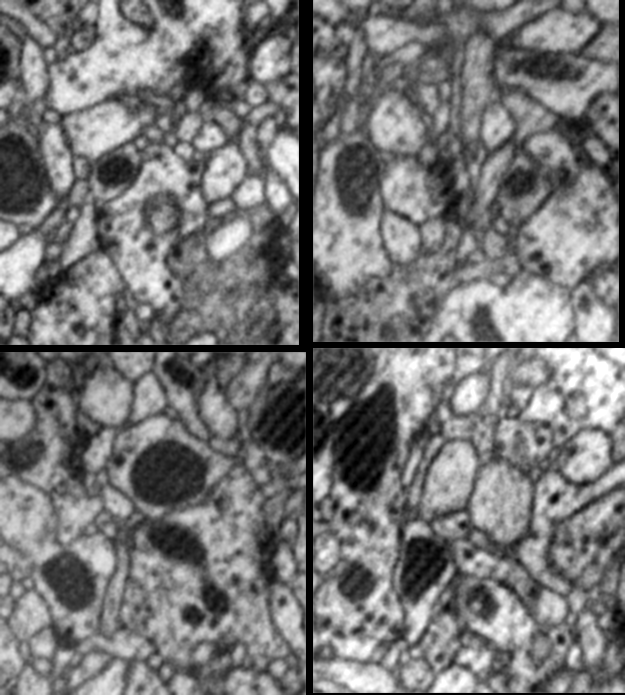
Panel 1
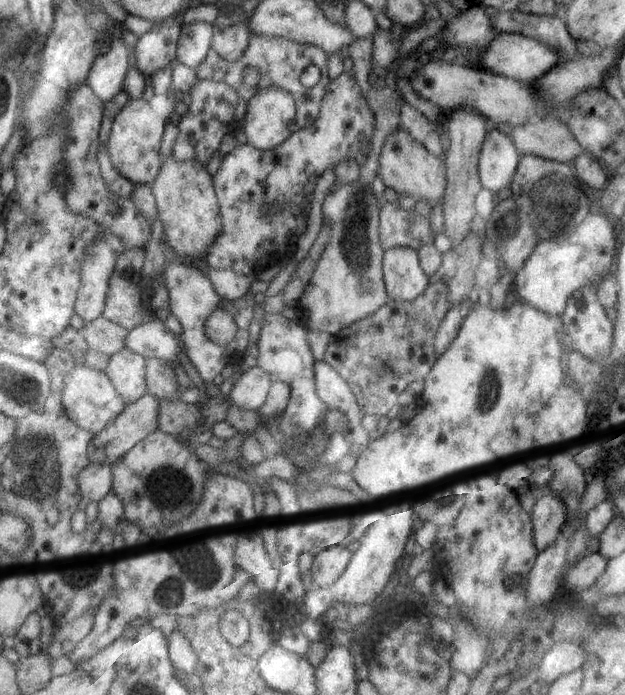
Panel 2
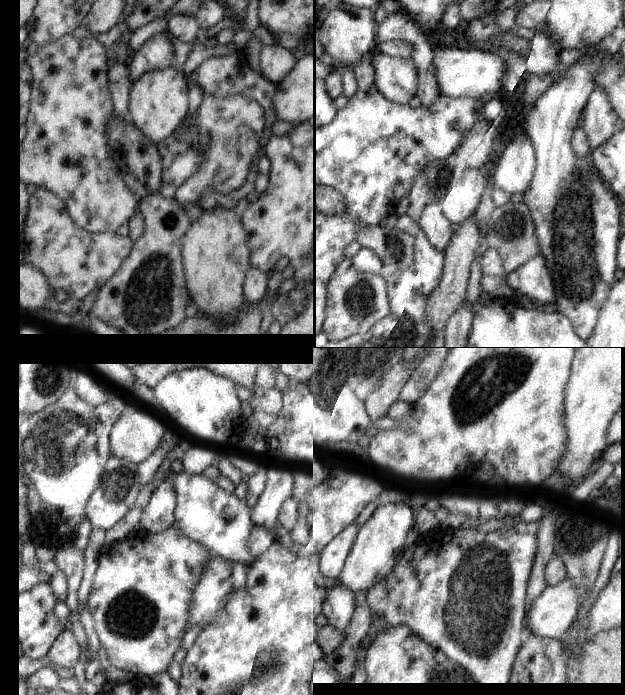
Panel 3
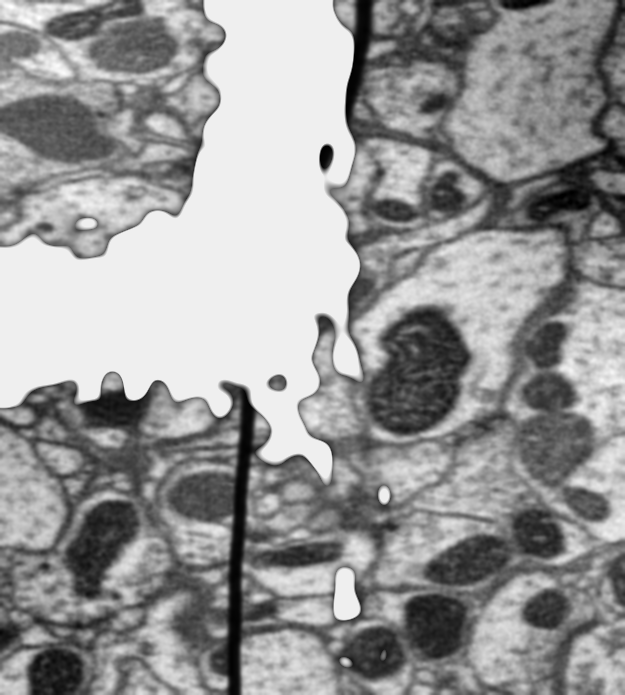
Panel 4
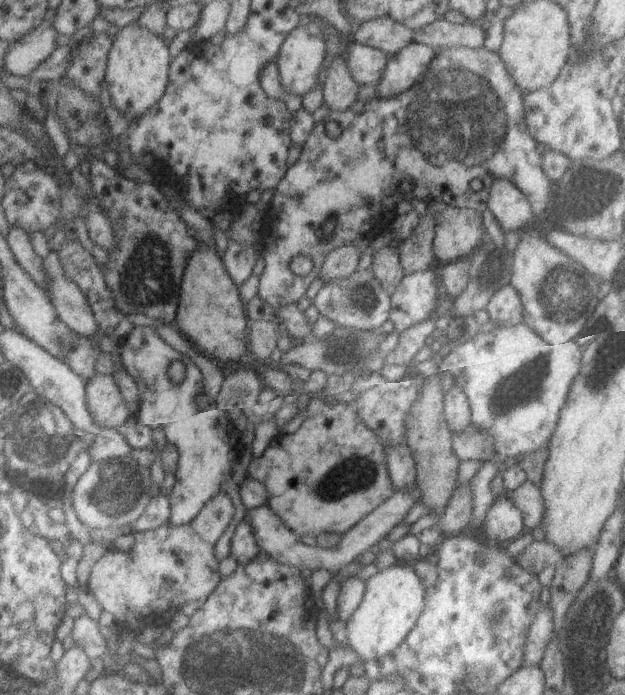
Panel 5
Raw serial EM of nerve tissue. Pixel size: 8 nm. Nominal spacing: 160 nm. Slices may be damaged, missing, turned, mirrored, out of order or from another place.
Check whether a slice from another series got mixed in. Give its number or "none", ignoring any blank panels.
4

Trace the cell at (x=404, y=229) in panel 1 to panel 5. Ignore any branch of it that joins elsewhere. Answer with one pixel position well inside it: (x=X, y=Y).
(x=413, y=300)

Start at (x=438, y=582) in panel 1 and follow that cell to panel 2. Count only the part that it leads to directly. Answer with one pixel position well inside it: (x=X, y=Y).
(x=101, y=260)

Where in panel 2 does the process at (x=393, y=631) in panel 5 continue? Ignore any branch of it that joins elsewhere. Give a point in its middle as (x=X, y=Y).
(x=369, y=568)

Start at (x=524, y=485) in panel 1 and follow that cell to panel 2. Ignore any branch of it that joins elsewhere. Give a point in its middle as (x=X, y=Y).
(x=189, y=208)

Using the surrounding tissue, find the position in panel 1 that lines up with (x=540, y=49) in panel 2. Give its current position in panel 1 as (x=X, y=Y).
(x=544, y=30)

